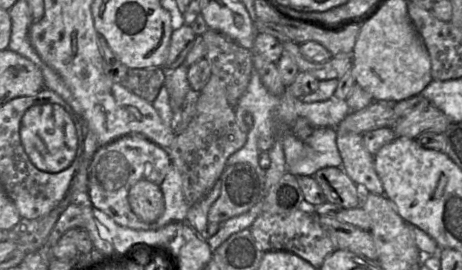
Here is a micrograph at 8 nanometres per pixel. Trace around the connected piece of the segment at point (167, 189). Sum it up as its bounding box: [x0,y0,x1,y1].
[147,166,190,230]

